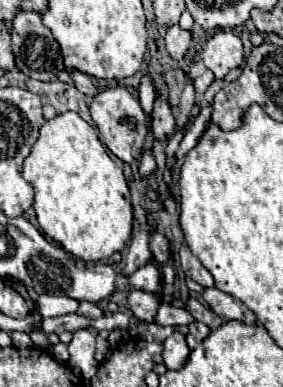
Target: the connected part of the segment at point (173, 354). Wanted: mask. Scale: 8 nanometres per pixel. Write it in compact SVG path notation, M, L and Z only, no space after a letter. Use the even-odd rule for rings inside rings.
M179 331L171 333L163 341L163 363L167 369L181 369L189 357L189 347L185 343L185 335Z

